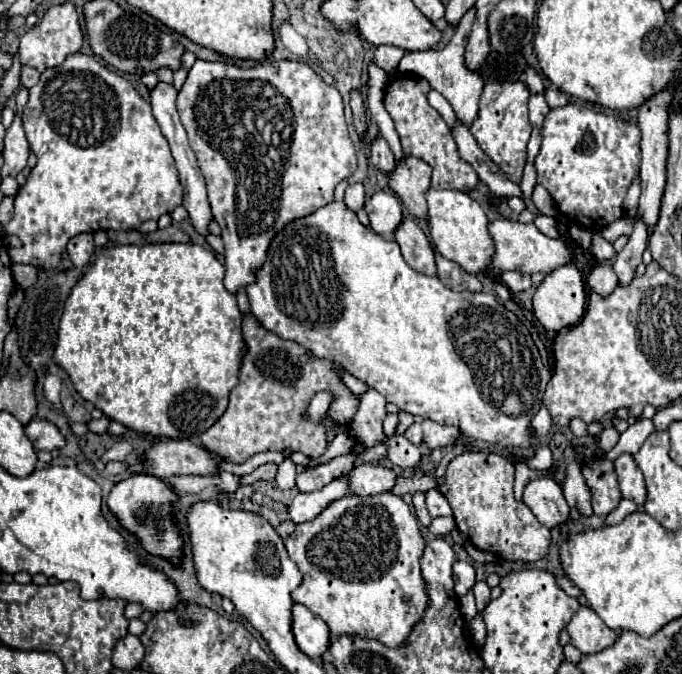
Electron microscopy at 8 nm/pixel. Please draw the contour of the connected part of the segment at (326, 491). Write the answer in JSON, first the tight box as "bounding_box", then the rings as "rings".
{"bounding_box":[288,479,348,525],"rings":[[[334,479],[334,481],[330,481],[328,485],[324,485],[322,489],[314,491],[314,493],[298,493],[294,497],[292,505],[288,507],[288,517],[296,525],[312,521],[332,501],[344,497],[346,493],[348,493],[348,481],[346,479]]]}

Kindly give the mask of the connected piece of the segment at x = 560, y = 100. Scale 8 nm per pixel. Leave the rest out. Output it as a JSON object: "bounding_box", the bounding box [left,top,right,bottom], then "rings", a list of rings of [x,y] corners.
{"bounding_box":[546,87,568,107],"rings":[[[550,87],[550,89],[546,89],[546,101],[550,107],[564,107],[568,103],[568,95]]]}

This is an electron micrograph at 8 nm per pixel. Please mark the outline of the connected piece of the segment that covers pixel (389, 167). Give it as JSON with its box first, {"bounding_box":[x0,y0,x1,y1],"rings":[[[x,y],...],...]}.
{"bounding_box":[370,137,396,173],"rings":[[[376,137],[376,139],[372,141],[372,145],[370,145],[370,163],[372,163],[378,171],[382,171],[382,173],[394,171],[396,159],[394,159],[394,155],[392,155],[386,139]]]}

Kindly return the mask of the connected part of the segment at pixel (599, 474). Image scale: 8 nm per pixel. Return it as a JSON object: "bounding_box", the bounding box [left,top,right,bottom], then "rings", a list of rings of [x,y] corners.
{"bounding_box":[582,457,622,517],"rings":[[[596,457],[582,471],[584,471],[588,487],[592,489],[594,513],[600,517],[606,517],[612,509],[618,507],[618,503],[622,499],[612,461],[608,461],[604,457],[602,459]]]}

